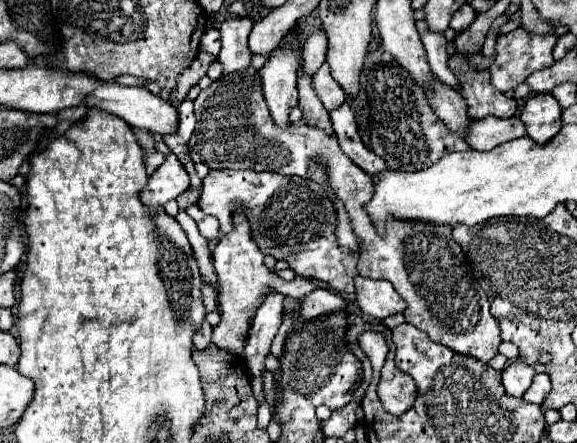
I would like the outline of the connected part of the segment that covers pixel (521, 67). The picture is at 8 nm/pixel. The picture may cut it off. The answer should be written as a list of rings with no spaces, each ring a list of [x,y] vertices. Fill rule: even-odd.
[[[517,28],[509,34],[503,34],[497,38],[495,48],[497,48],[497,58],[495,62],[489,66],[489,74],[491,74],[491,82],[495,88],[499,88],[501,92],[507,90],[515,90],[521,82],[525,82],[525,78],[541,68],[547,68],[549,64],[553,64],[553,56],[551,50],[557,42],[557,36],[533,36],[529,32],[525,32],[523,28]]]

